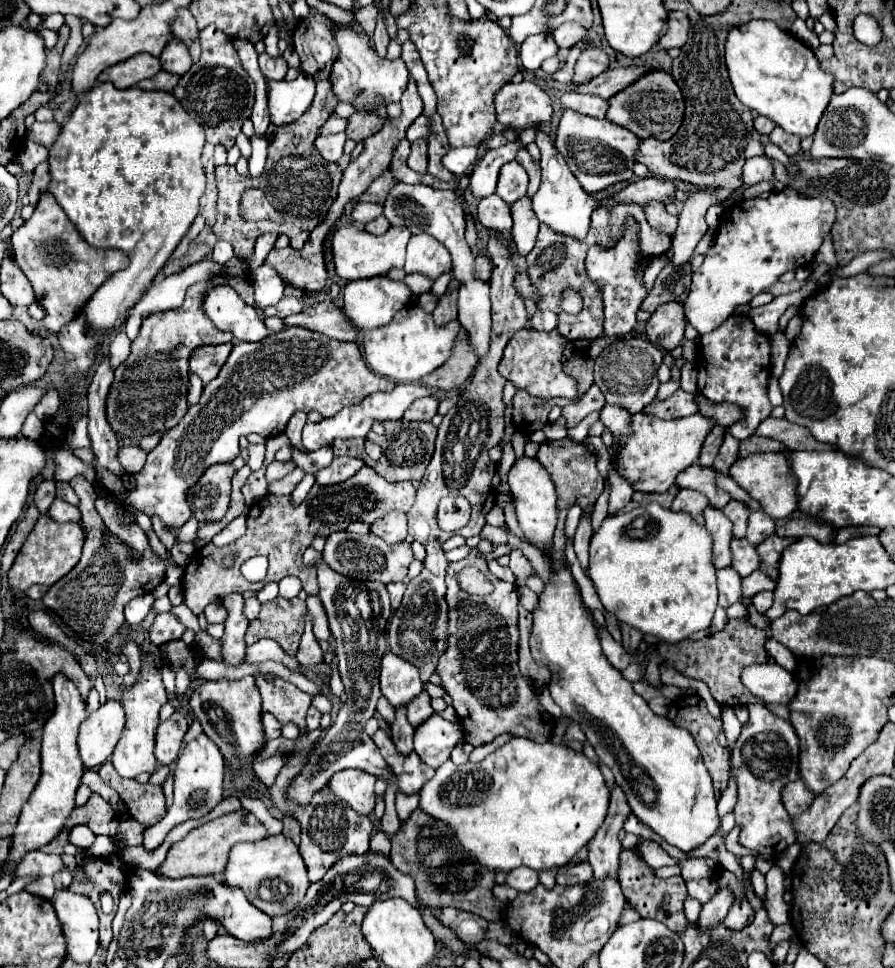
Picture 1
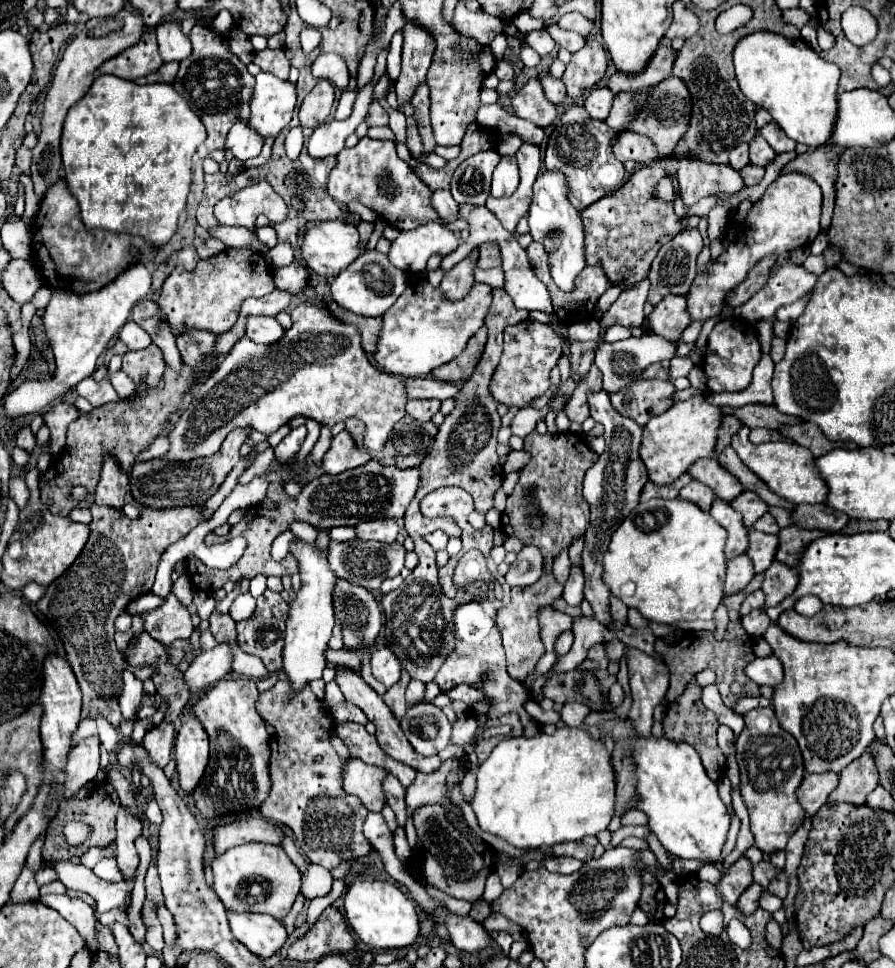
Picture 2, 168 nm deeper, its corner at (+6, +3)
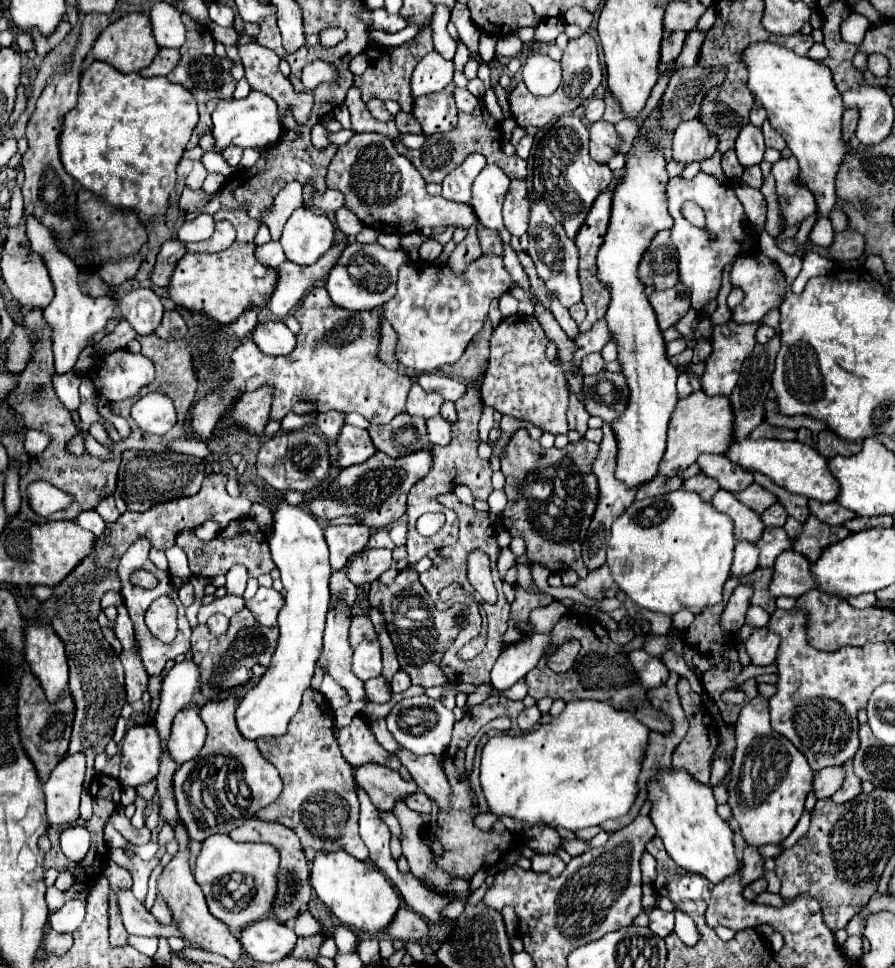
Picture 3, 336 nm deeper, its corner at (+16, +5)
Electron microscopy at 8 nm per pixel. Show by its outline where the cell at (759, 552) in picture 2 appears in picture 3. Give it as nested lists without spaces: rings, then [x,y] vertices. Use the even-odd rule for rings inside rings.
[[[766,527],[760,541],[756,541],[756,547],[760,551],[758,567],[772,567],[774,559],[790,549],[790,537],[784,533],[782,527]]]

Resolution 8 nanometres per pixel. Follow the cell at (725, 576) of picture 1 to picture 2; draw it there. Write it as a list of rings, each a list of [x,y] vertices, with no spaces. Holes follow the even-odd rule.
[[[738,555],[728,561],[728,575],[724,583],[724,595],[730,595],[734,591],[742,591],[754,577],[752,559],[748,555]]]

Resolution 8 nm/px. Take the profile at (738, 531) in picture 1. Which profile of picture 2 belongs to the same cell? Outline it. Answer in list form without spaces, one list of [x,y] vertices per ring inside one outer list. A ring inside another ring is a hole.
[[[744,491],[742,495],[738,495],[738,499],[732,501],[732,507],[742,513],[748,529],[768,511],[768,505],[754,491]]]

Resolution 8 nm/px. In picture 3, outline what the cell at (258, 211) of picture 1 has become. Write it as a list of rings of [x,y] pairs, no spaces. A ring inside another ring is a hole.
[[[246,209],[218,211],[213,218],[215,222],[232,221],[232,225],[238,229],[236,241],[232,243],[232,247],[214,255],[198,255],[198,253],[184,255],[174,269],[166,291],[178,307],[192,313],[200,313],[220,325],[226,325],[230,321],[236,321],[250,301],[252,305],[264,307],[266,299],[272,295],[278,275],[274,267],[266,267],[254,257],[254,235],[260,223],[250,219]]]

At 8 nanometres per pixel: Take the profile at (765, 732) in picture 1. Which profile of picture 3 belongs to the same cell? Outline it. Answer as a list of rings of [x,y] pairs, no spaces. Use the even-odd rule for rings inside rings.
[[[754,697],[740,711],[734,725],[736,753],[732,761],[732,779],[728,789],[728,805],[732,807],[734,821],[740,825],[748,845],[760,847],[784,841],[804,811],[804,799],[812,789],[812,769],[806,757],[770,727],[768,701]]]

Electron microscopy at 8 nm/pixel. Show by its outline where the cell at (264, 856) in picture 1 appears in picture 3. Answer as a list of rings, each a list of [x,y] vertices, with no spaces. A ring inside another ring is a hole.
[[[210,835],[202,843],[202,851],[196,861],[194,877],[206,895],[206,903],[208,903],[210,913],[214,917],[218,917],[220,921],[224,921],[232,933],[238,933],[244,925],[258,921],[272,911],[276,893],[278,893],[278,865],[280,865],[280,855],[268,843],[236,843],[228,835]],[[228,895],[234,901],[232,911],[228,911]]]

